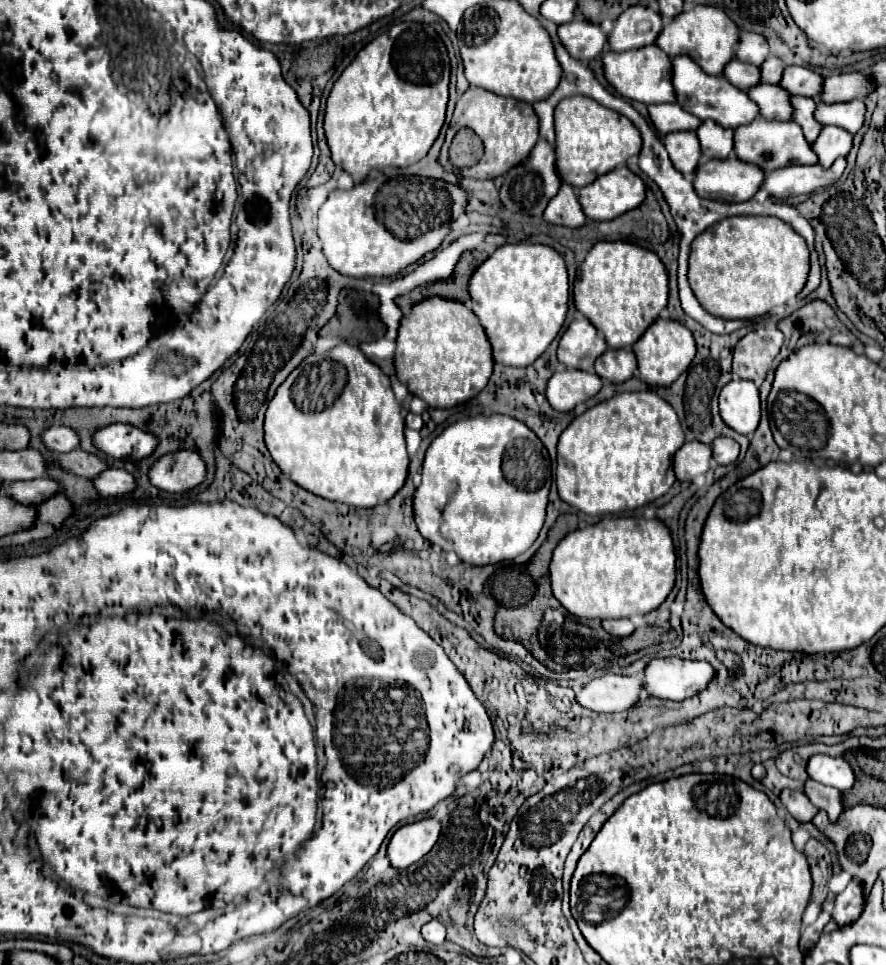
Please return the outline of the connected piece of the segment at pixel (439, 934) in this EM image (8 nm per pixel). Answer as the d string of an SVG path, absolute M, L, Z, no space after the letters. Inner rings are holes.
M432 920L423 925L421 934L427 942L434 945L443 944L446 940L446 928L437 920Z

